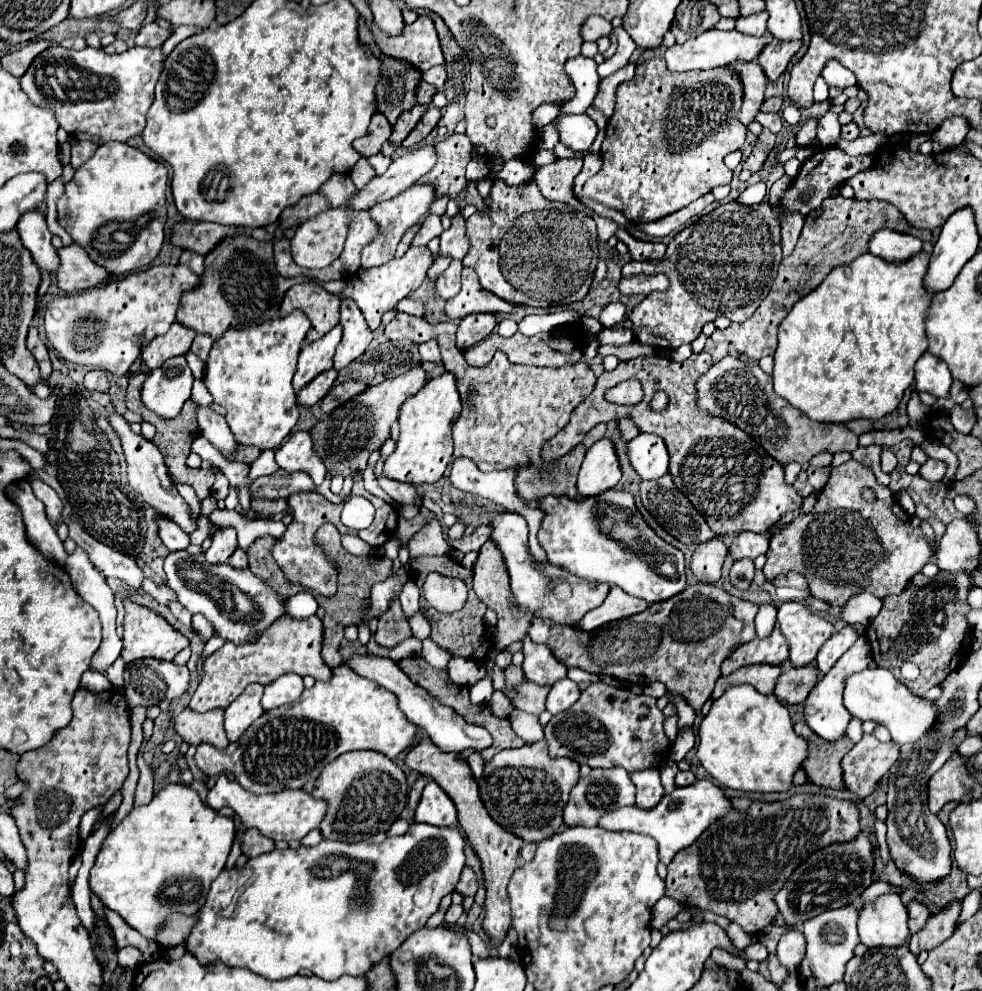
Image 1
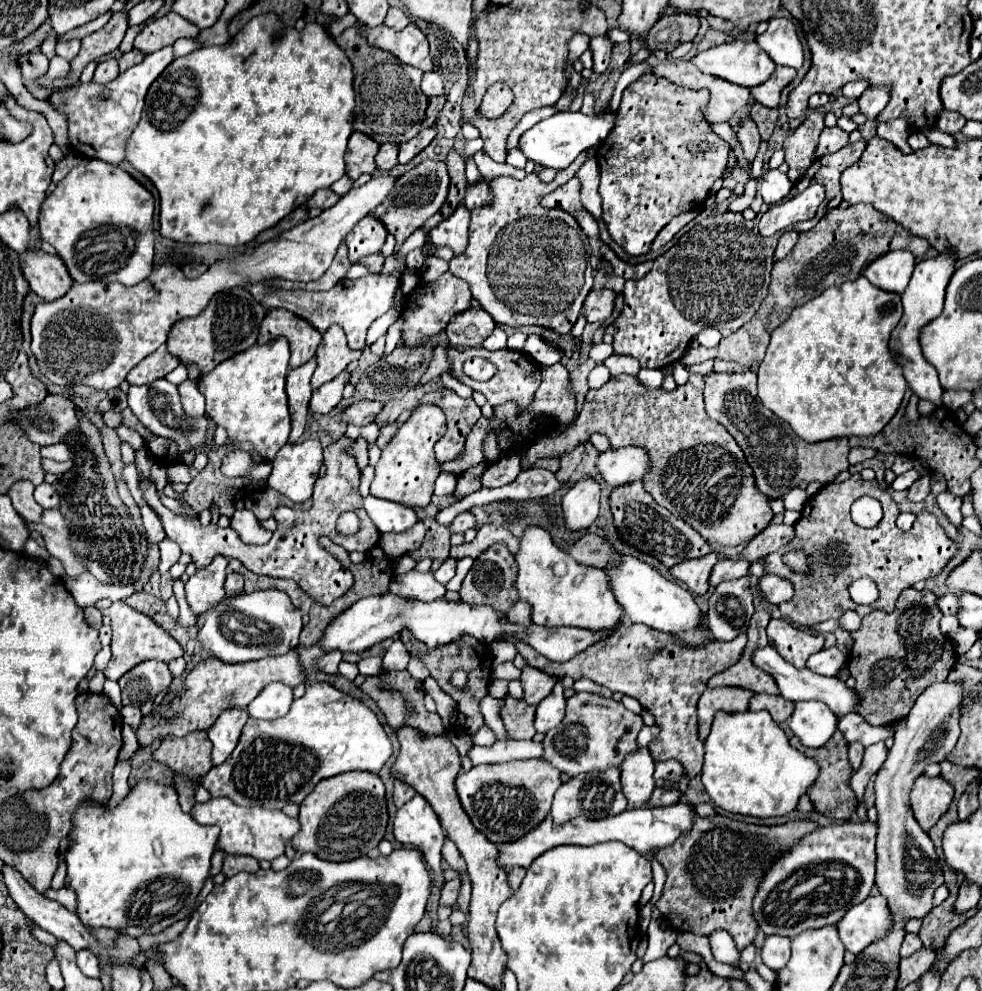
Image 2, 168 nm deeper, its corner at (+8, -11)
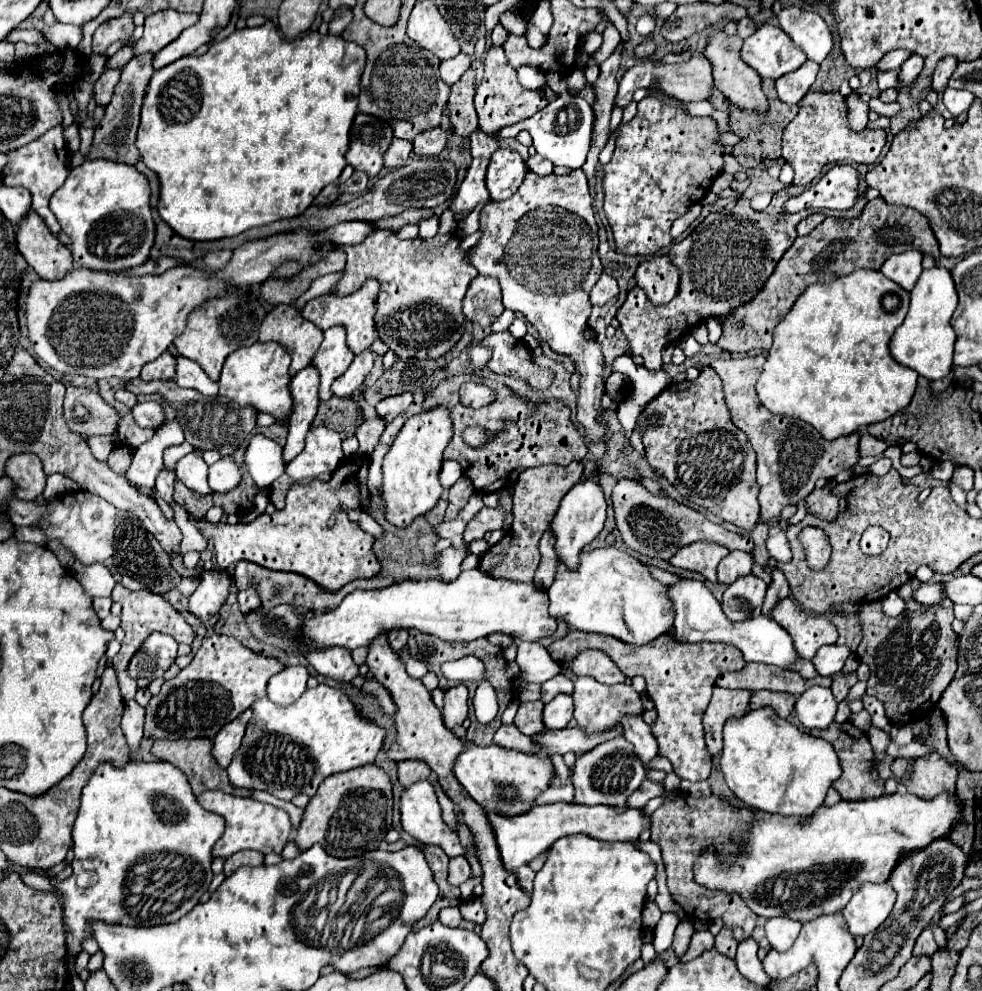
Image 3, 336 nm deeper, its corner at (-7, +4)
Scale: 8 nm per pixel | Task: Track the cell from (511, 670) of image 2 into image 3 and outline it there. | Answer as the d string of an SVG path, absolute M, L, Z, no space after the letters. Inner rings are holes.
M519 642L517 660L521 676L527 682L543 684L561 672L561 666L549 656L549 652L539 642Z

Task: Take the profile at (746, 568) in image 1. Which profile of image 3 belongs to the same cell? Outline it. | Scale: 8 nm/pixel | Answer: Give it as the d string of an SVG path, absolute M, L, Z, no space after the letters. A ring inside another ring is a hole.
M749 574L737 578L723 594L723 612L733 622L743 622L747 618L755 618L761 614L763 598L767 592L767 584Z

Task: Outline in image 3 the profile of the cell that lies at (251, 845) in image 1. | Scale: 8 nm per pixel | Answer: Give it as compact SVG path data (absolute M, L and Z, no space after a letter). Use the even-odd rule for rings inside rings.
M241 850L241 852L237 852L237 854L233 854L231 858L225 860L225 876L231 876L241 866L261 866L261 864L263 864L261 852Z

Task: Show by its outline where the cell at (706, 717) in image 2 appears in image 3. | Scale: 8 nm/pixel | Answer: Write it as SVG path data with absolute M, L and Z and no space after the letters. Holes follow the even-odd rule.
M713 688L713 698L703 714L703 730L709 754L719 754L723 748L723 726L731 718L739 718L747 714L751 692L747 690L727 690Z

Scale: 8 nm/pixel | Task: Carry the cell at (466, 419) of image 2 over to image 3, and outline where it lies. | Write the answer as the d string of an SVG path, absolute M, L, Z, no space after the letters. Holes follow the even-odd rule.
M459 374L459 376L449 376L449 378L441 380L437 384L437 388L429 390L425 396L425 402L423 402L423 410L431 410L439 404L443 404L449 410L449 416L453 422L453 440L445 448L445 458L459 460L461 468L465 466L463 474L471 480L475 492L479 492L479 494L489 494L489 492L513 488L517 476L525 468L543 466L543 464L567 466L571 462L581 462L585 458L585 454L589 452L585 440L581 438L579 430L571 422L571 418L569 418L571 410L565 406L563 400L545 400L545 402L539 400L539 402L535 402L535 400L529 400L525 396L519 396L517 392L513 392L511 388L507 388L499 380ZM467 380L485 382L491 388L495 388L497 400L485 408L479 408L479 410L465 408L459 402L459 386ZM473 424L481 424L489 432L501 432L501 436L497 436L491 444L487 444L481 450L473 450L473 448L465 446L465 442L461 440L463 430L467 426L473 426Z

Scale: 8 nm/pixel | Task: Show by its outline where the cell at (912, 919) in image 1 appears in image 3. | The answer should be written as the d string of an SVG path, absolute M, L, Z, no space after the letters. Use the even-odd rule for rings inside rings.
M925 928L921 936L917 938L917 944L913 948L913 956L933 956L937 952L937 942L933 938L933 932Z

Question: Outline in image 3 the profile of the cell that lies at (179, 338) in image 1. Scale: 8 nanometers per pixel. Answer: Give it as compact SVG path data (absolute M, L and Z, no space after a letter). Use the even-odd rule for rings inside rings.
M163 352L155 362L149 362L141 370L141 380L173 380L175 378L175 356L169 352Z

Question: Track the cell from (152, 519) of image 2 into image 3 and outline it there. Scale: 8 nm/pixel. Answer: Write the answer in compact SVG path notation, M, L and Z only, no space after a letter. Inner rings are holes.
M167 468L161 470L159 476L157 476L155 490L157 490L157 494L159 494L167 504L173 502L173 484L175 484L175 480L177 480L175 470L167 470Z

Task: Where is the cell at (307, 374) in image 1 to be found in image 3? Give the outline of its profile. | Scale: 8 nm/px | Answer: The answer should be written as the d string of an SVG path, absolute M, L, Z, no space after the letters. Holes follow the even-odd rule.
M313 366L303 368L299 374L291 378L291 422L289 422L289 436L287 444L283 446L283 462L291 462L301 450L305 436L311 428L311 422L317 414L319 406L319 372Z

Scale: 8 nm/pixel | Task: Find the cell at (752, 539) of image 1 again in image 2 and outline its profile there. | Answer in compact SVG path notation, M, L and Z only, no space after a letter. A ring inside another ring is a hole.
M722 559L714 565L714 571L710 575L710 585L716 587L722 581L744 577L744 575L748 575L748 567L750 567L750 563L744 559Z

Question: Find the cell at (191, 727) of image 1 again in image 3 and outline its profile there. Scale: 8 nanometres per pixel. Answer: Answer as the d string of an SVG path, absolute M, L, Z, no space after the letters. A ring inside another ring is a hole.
M157 740L151 748L151 754L157 760L181 768L195 796L205 790L223 790L227 794L237 794L227 778L227 770L219 768L211 756L211 748L211 740Z

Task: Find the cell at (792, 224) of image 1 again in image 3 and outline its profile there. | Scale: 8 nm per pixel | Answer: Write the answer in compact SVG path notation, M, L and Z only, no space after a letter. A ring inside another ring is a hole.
M817 212L817 214L811 214L811 216L807 216L805 220L801 220L799 222L799 226L797 226L797 232L799 232L799 236L807 236L817 224L821 224L825 220L825 214L821 214L821 212Z

